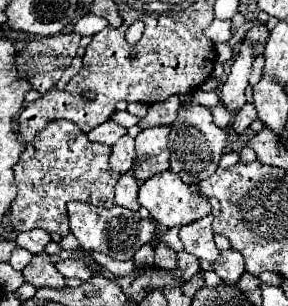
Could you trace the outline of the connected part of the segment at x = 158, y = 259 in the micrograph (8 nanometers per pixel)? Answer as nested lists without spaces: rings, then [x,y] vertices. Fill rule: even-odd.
[[[159,241],[155,247],[154,265],[167,270],[173,270],[177,267],[177,251],[173,251],[167,243]]]

